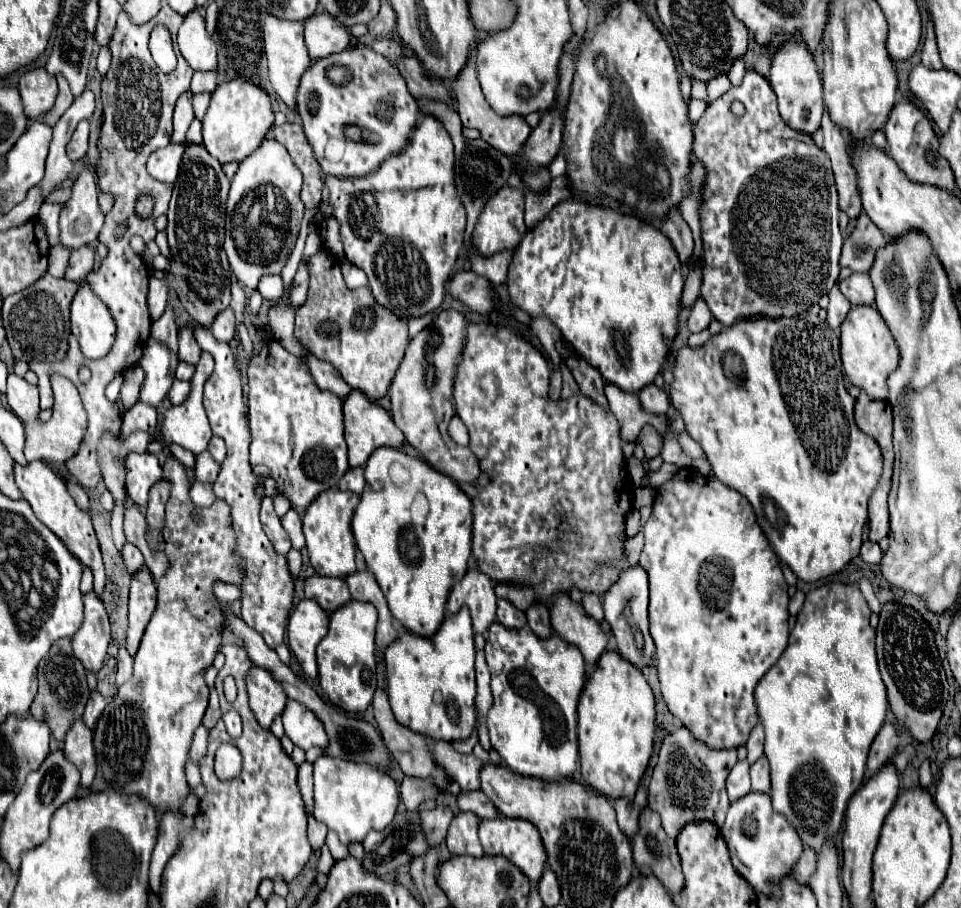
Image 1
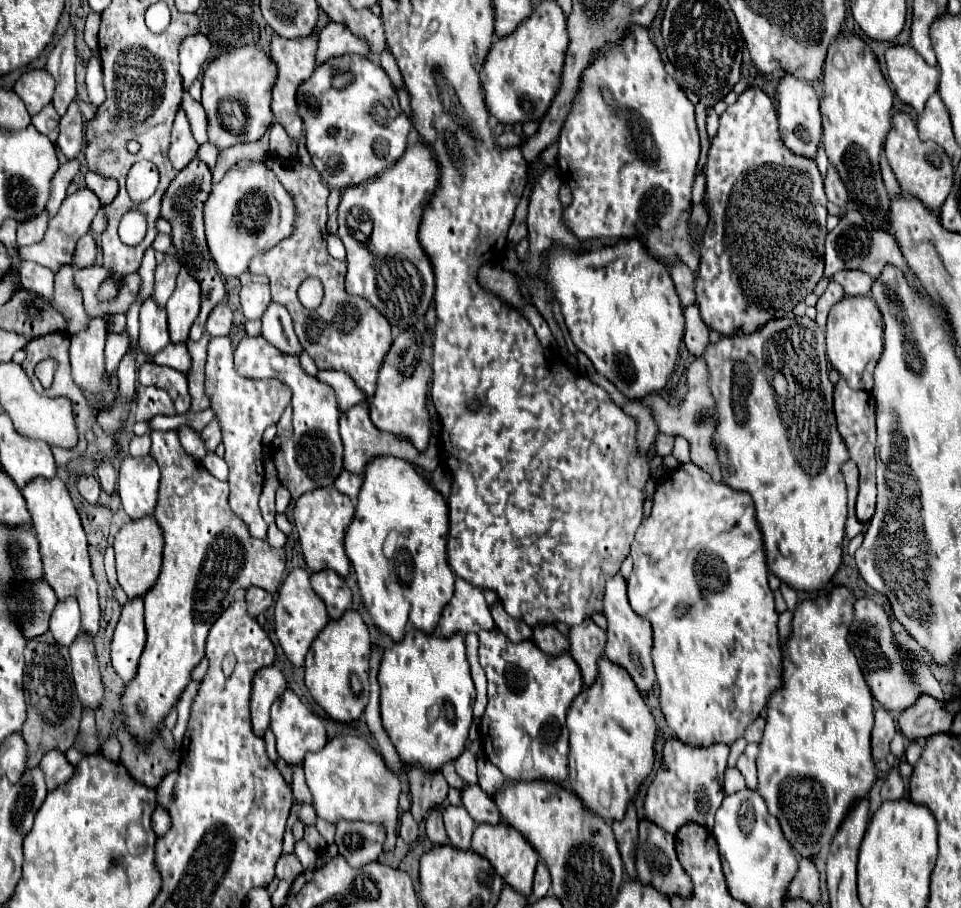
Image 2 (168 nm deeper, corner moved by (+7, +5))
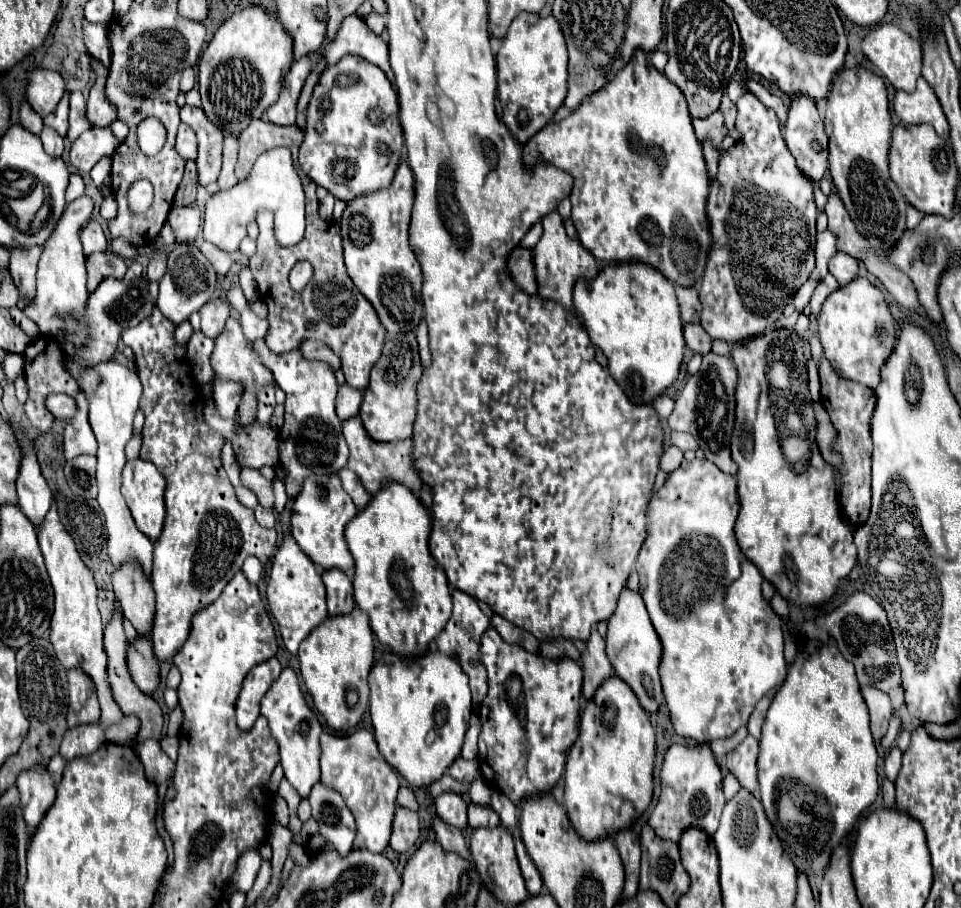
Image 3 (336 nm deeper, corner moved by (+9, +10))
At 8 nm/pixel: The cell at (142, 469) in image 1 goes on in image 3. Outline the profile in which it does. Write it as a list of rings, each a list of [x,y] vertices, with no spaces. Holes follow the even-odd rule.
[[[131,459],[127,461],[121,477],[121,493],[127,501],[127,507],[135,519],[137,529],[147,535],[151,541],[157,539],[165,519],[165,479],[159,475],[155,465],[145,459]]]

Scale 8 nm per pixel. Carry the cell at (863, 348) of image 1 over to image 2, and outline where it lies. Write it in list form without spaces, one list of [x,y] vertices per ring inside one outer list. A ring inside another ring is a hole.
[[[845,296],[827,318],[827,360],[853,390],[873,388],[873,368],[883,352],[883,318],[869,296]]]

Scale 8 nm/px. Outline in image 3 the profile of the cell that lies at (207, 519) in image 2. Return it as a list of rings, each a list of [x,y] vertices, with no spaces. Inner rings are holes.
[[[153,307],[153,313],[151,313],[147,319],[143,319],[137,327],[125,329],[125,331],[123,331],[123,337],[121,337],[123,343],[129,345],[129,347],[133,347],[133,351],[135,351],[137,375],[139,375],[139,379],[141,379],[141,383],[143,383],[143,401],[141,401],[141,405],[139,405],[139,409],[141,409],[143,415],[145,415],[141,457],[147,459],[147,461],[151,461],[151,463],[155,463],[155,467],[159,469],[159,473],[161,473],[161,475],[165,477],[165,481],[167,481],[167,491],[165,491],[167,517],[165,517],[161,535],[153,541],[155,551],[153,551],[153,571],[151,571],[151,581],[153,581],[153,587],[155,587],[155,593],[157,593],[157,611],[155,611],[155,619],[153,619],[151,641],[153,641],[153,653],[155,653],[155,659],[157,659],[159,665],[165,663],[165,661],[171,661],[171,659],[179,653],[179,649],[185,645],[187,637],[191,635],[193,617],[195,617],[199,611],[203,611],[207,605],[211,605],[211,603],[215,603],[215,601],[219,599],[219,595],[223,593],[225,585],[241,571],[243,561],[245,561],[247,557],[253,555],[253,557],[257,557],[263,565],[267,565],[267,563],[271,561],[271,557],[275,555],[275,547],[277,547],[277,533],[275,533],[273,529],[263,529],[263,527],[257,523],[255,513],[253,513],[249,507],[245,507],[245,505],[237,499],[237,493],[235,493],[235,489],[233,489],[233,485],[231,485],[231,481],[229,481],[229,477],[227,477],[227,473],[225,473],[225,469],[223,469],[223,465],[221,465],[221,457],[219,457],[225,439],[223,439],[221,435],[217,435],[215,431],[211,431],[211,429],[207,427],[205,419],[203,419],[203,397],[197,395],[201,389],[199,389],[199,385],[197,385],[197,383],[193,381],[193,377],[191,377],[191,369],[189,369],[189,365],[187,365],[187,359],[185,359],[185,349],[177,347],[175,341],[173,341],[173,331],[175,331],[175,327],[171,327],[171,321],[167,321],[167,319],[159,313],[159,309]]]

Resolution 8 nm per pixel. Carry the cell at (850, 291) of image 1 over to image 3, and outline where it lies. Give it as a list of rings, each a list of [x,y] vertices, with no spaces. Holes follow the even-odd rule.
[[[837,253],[829,261],[829,273],[839,281],[839,285],[847,285],[857,277],[859,261],[847,253]]]

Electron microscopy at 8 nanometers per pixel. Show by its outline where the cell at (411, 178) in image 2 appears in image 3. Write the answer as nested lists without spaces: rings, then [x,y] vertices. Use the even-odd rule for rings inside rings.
[[[401,161],[389,187],[347,201],[347,209],[343,211],[343,217],[339,221],[347,273],[353,279],[353,283],[357,285],[357,289],[375,307],[375,311],[389,335],[397,335],[401,331],[415,331],[417,323],[423,317],[421,265],[409,247],[409,221],[411,221],[411,213],[413,213],[413,203],[415,203],[415,177],[411,173],[409,163]]]

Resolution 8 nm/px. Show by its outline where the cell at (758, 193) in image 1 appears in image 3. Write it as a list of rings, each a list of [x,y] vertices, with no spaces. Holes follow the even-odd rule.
[[[743,93],[737,101],[735,129],[739,131],[739,139],[731,149],[721,153],[719,171],[707,199],[711,247],[699,287],[703,305],[701,327],[713,339],[727,343],[765,333],[791,303],[795,291],[809,279],[815,267],[815,225],[819,215],[813,197],[817,185],[811,177],[801,173],[791,157],[781,137],[775,111],[763,105],[755,93]]]

